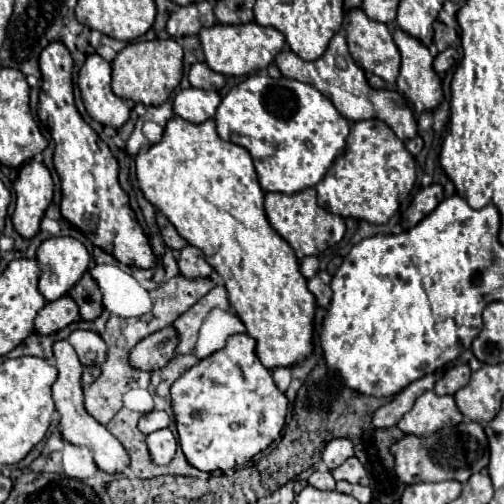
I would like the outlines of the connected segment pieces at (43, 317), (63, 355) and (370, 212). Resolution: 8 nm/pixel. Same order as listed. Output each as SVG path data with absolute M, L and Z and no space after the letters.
M61 297L47 303L35 317L35 331L39 335L53 335L69 323L79 321L79 309L71 297Z
M57 341L53 345L53 365L59 371L57 381L53 383L53 399L55 399L55 407L59 413L59 421L63 427L63 439L69 441L71 445L79 445L79 447L87 447L93 453L93 459L97 463L97 467L101 467L107 473L117 473L117 471L127 471L129 465L129 457L123 449L123 445L89 413L85 413L85 405L83 405L83 387L81 387L81 373L83 373L83 365L77 359L75 349L67 343L67 341Z
M367 119L357 121L351 127L351 133L347 137L347 151L341 155L331 169L325 173L325 177L317 183L317 201L323 209L329 209L329 213L339 217L355 217L363 219L375 225L387 225L389 219L395 214L402 214L409 206L410 192L416 182L416 167L411 153L405 149L403 141L379 119Z

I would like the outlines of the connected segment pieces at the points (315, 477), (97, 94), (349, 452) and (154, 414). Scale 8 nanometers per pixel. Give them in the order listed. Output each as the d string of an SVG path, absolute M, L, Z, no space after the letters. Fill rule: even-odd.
M327 469L313 471L307 481L309 481L309 485L313 485L317 489L335 489L335 479L333 479L333 475Z
M97 53L89 55L87 61L85 61L85 65L81 67L81 71L79 71L79 89L81 89L81 97L83 97L87 113L95 121L99 121L101 125L119 129L129 119L129 113L131 113L129 105L121 97L113 95L113 91L111 91L111 63L107 63Z
M333 439L323 451L323 463L333 471L353 457L353 443L349 439Z
M151 411L147 415L141 415L141 419L139 419L139 431L145 435L149 435L157 429L163 429L167 425L169 425L169 415L165 411Z

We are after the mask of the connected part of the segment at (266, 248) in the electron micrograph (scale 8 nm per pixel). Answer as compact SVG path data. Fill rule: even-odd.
M173 117L169 119L169 123L165 125L165 133L163 133L163 139L149 147L145 153L139 153L137 159L137 181L139 181L139 187L145 195L145 199L155 205L173 225L175 229L179 231L179 235L193 247L201 249L205 253L205 261L209 261L209 265L225 279L225 289L227 289L227 295L229 295L229 303L231 303L231 309L233 313L243 321L243 325L247 327L247 333L257 341L257 355L261 359L261 363L267 367L267 369L275 369L275 367L289 367L289 365L295 365L299 361L303 361L305 357L311 355L313 351L313 345L311 345L311 339L313 339L313 315L315 315L315 297L313 293L307 289L307 279L301 275L299 271L299 261L291 249L291 245L269 225L267 221L267 215L265 215L265 207L263 207L263 201L265 201L265 193L257 181L257 175L255 175L255 167L253 167L253 159L249 155L247 149L235 145L235 143L229 143L229 141L223 141L217 131L215 131L215 121L213 119L207 119L205 123L189 123L181 117Z

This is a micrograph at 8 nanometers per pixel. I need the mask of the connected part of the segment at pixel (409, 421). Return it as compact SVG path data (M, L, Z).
M425 391L413 405L413 409L397 423L403 433L425 437L443 427L455 427L463 421L461 411L455 405L451 395L435 395L433 391Z

